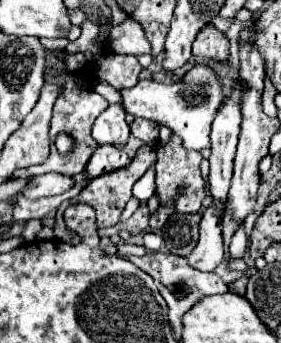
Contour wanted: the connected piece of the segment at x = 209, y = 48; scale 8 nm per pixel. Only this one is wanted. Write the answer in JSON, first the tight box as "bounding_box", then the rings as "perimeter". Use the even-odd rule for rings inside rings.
{"bounding_box":[193,26,229,62],"perimeter":[[[203,26],[201,32],[197,34],[195,38],[195,44],[193,44],[193,54],[199,58],[199,60],[219,60],[219,62],[225,62],[227,56],[229,56],[229,40],[223,32],[219,32],[215,26]]]}

